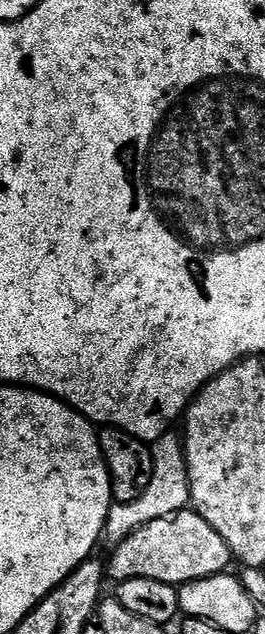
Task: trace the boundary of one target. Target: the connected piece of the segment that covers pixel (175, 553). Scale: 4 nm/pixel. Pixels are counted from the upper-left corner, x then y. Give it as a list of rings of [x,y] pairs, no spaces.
[[[180,509],[175,515],[160,517],[133,531],[115,547],[118,548],[114,551],[114,575],[118,581],[148,577],[152,581],[181,585],[209,575],[221,575],[232,563],[224,537],[193,509]]]

